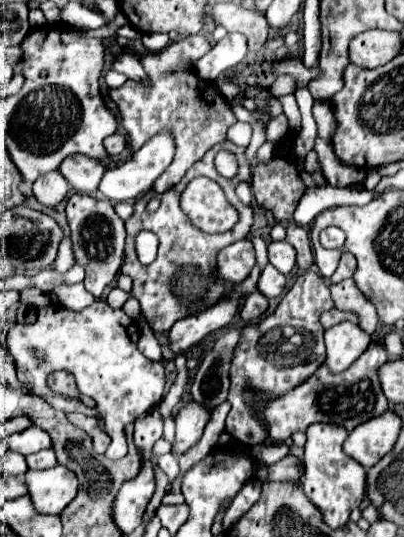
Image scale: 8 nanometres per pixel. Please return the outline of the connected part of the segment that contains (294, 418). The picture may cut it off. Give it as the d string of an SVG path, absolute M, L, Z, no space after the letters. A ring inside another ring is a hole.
M370 342L362 356L350 368L346 368L346 372L334 374L330 372L330 368L326 368L326 364L322 364L318 372L310 376L310 380L304 380L302 384L294 386L290 392L286 392L286 396L262 398L262 394L258 394L256 390L246 388L243 397L248 406L254 408L254 414L266 425L268 440L272 444L286 442L294 432L304 432L314 422L332 422L352 432L358 424L388 410L388 400L378 380L378 368L388 360L388 354L384 354L386 352L382 344Z

